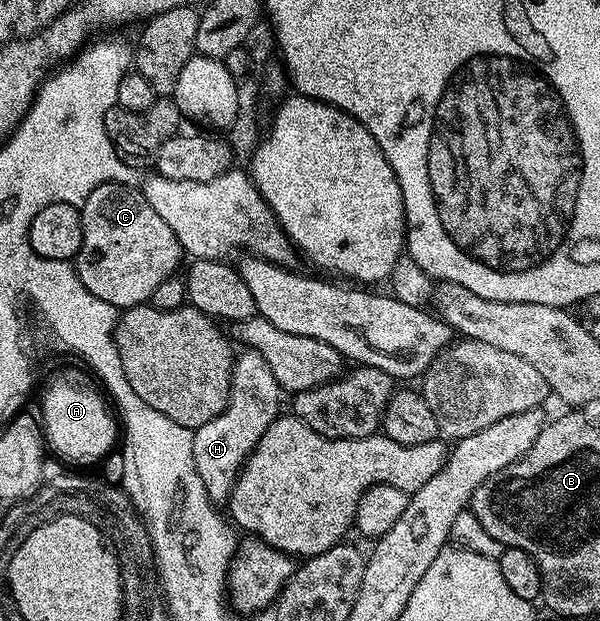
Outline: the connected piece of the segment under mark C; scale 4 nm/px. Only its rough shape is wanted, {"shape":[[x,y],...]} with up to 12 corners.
{"shape":[[138,188],[81,206],[73,259],[116,311],[150,302],[185,254]]}

